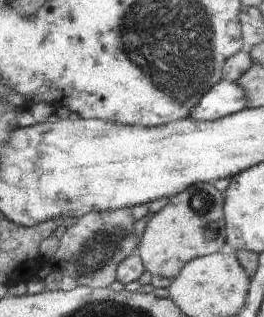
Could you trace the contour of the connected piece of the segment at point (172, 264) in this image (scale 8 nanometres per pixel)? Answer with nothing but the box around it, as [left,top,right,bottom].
[139,183,228,280]

